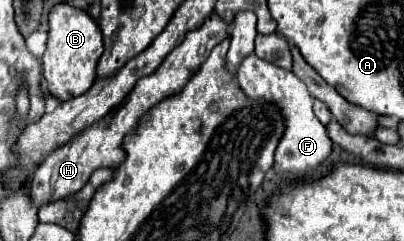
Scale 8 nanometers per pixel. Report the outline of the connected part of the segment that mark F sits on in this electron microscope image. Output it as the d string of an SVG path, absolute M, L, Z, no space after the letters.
M251 54L251 58L247 58L243 66L239 66L237 82L247 98L263 98L265 102L277 106L279 112L283 114L285 130L277 144L275 162L273 162L273 170L277 174L291 174L295 180L301 180L307 178L311 172L315 172L331 156L333 142L327 136L325 126L313 114L313 98L307 86L293 72L263 62L261 58Z

